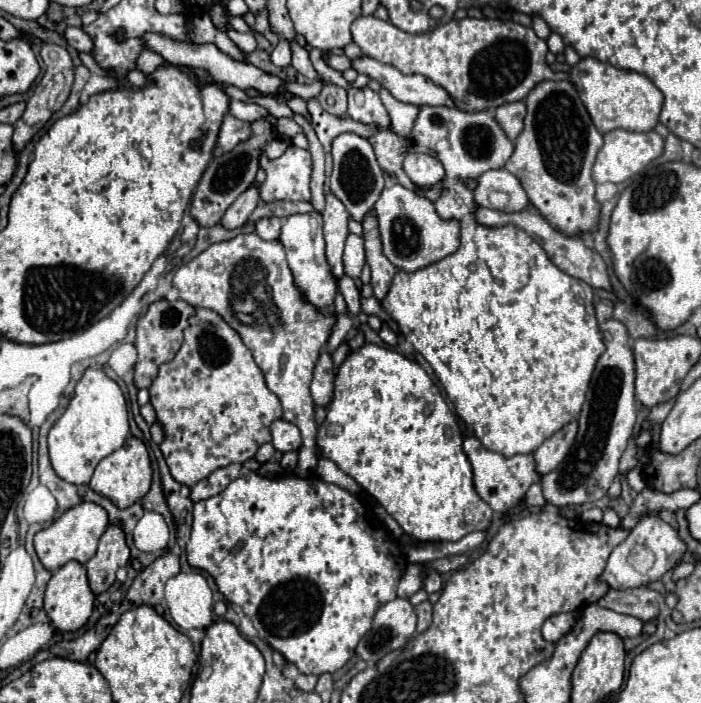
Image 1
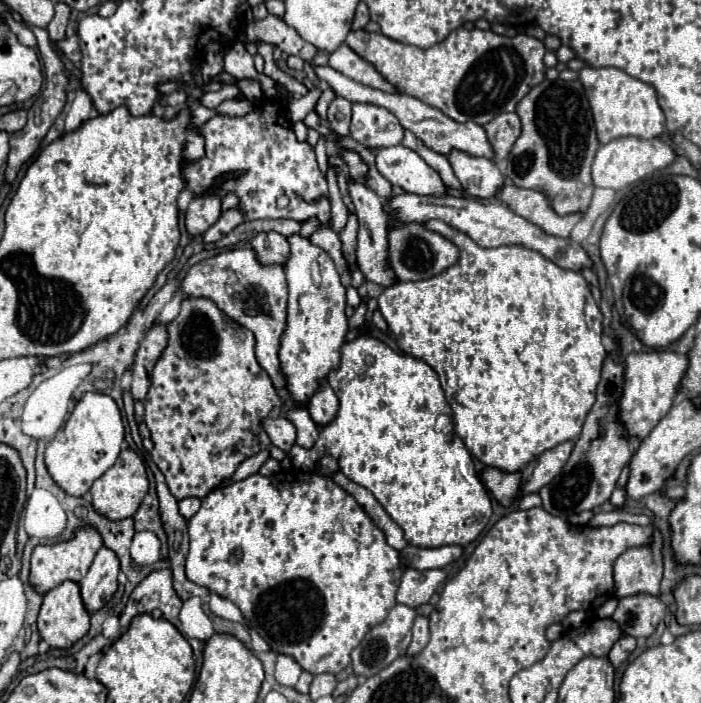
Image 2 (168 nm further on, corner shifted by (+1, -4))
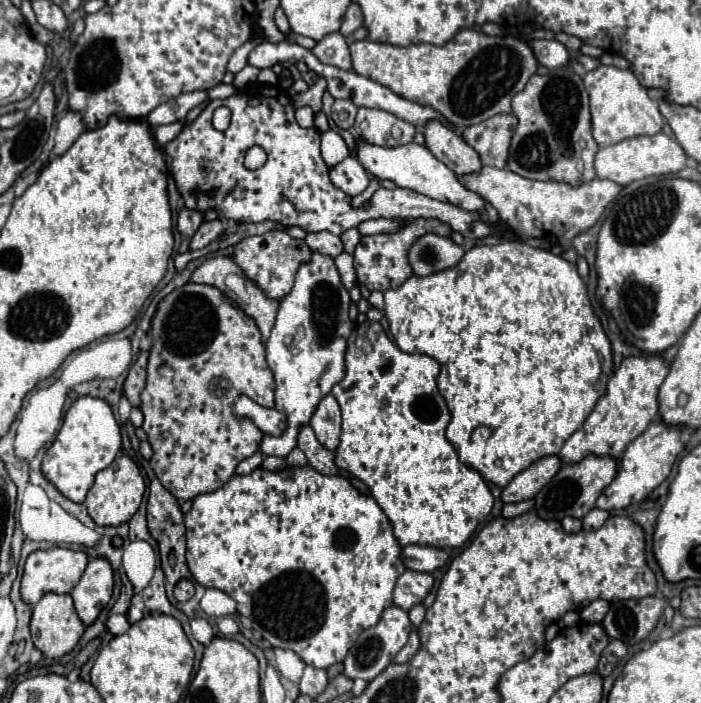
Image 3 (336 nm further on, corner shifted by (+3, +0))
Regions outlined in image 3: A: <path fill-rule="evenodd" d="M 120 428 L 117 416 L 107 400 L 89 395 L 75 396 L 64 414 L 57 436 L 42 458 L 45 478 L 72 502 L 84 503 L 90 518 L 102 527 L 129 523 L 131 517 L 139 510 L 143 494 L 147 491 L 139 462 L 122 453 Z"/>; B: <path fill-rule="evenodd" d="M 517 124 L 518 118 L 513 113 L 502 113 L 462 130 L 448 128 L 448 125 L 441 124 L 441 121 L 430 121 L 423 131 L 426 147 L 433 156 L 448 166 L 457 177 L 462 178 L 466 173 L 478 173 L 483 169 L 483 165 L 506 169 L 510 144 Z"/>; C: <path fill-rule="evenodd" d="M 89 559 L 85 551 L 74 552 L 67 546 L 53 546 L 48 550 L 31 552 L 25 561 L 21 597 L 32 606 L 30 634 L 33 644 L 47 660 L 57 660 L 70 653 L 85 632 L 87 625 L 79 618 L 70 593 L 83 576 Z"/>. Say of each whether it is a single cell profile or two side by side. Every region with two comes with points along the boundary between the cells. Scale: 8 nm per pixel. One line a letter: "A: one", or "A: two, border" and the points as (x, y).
A: two, border (121, 453), (94, 476), (94, 480), (84, 497), (84, 502)
B: two, border (461, 130), (462, 138), (476, 152), (483, 164)
C: two, border (69, 593), (48, 591), (32, 607)

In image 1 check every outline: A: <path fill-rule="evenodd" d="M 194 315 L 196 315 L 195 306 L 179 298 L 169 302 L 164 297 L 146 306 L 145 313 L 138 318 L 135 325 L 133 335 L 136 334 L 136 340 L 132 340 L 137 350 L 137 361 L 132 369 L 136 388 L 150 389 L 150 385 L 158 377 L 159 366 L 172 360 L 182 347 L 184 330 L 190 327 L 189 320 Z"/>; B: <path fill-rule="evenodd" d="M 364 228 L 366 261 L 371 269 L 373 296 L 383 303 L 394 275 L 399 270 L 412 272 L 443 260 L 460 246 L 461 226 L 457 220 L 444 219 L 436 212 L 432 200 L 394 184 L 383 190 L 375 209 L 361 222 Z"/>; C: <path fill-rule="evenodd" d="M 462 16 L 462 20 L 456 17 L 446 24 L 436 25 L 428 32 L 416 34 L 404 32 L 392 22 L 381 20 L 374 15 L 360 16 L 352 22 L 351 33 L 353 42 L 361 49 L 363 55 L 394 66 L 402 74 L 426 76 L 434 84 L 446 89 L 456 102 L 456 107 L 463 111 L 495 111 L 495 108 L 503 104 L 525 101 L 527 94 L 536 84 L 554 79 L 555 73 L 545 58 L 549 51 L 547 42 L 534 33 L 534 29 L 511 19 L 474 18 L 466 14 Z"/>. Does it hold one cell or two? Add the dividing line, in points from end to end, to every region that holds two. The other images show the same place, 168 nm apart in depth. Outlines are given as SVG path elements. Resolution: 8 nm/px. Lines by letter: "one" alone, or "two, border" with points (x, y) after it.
A: one
B: two, border (374, 210), (381, 251), (399, 269)
C: one

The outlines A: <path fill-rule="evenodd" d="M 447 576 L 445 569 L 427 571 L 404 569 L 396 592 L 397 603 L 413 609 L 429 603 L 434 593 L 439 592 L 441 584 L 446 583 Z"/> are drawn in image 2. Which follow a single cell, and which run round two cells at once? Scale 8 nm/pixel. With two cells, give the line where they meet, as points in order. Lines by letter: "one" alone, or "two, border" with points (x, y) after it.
A: one

